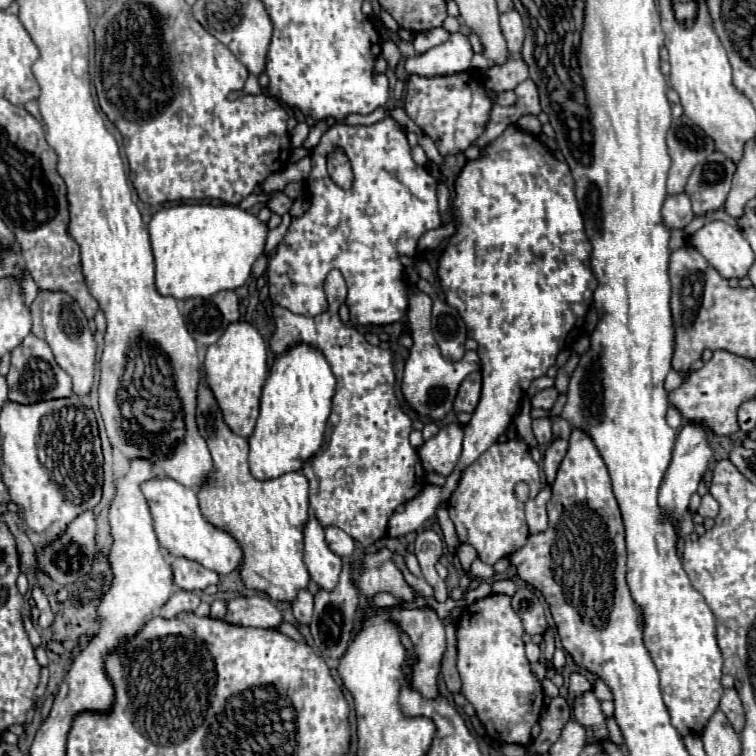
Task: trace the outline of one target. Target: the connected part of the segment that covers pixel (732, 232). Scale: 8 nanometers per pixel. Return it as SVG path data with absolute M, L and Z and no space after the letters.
M713 221L691 237L691 245L725 279L743 279L755 263L755 253L739 229L725 221Z

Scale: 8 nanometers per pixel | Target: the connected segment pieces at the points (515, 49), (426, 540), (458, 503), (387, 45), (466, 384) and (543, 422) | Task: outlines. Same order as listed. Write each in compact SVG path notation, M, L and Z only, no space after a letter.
M515 9L503 13L501 15L501 29L503 29L503 35L507 39L509 51L513 55L517 55L521 51L521 45L523 45L523 21L521 21L521 15Z
M423 531L421 535L417 535L415 555L417 555L417 561L421 565L423 577L433 587L433 597L439 603L443 603L449 597L447 585L443 583L443 579L435 571L435 563L439 561L441 553L443 553L443 543L435 531Z
M509 439L505 443L493 443L481 457L461 475L461 481L451 495L447 507L461 543L475 547L477 557L483 563L495 565L501 557L507 557L521 549L529 537L525 521L525 505L515 499L513 487L525 481L529 485L529 497L535 499L541 491L541 471L529 455L525 441Z
M386 41L382 43L382 56L387 61L389 68L396 70L396 67L401 59L401 54L395 43Z
M475 371L475 373L469 373L469 377L465 377L465 381L459 385L453 409L457 413L461 411L473 413L479 403L479 397L481 397L481 373Z
M543 417L543 419L533 419L533 435L535 439L545 445L553 439L553 433L551 433L551 419L549 417Z

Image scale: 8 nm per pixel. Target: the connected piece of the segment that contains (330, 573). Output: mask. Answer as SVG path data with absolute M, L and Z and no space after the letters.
M311 515L309 521L305 523L305 553L303 553L303 561L309 569L311 579L325 591L333 591L337 581L339 581L339 573L343 567L341 557L337 557L325 543L323 537L323 527L319 525L319 521Z

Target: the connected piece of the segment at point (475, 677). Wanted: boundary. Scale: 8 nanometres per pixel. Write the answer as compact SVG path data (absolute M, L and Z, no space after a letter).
M489 595L465 607L457 625L457 671L461 675L461 693L477 711L477 717L483 723L487 735L503 745L531 743L531 727L539 721L543 709L543 689L525 657L523 633L521 619L517 613L513 613L507 595Z

